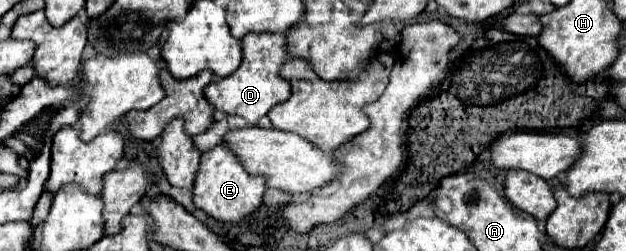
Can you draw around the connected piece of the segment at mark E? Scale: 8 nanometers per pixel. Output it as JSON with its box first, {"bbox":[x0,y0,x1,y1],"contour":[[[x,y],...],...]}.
{"bbox":[193,146,265,222],"contour":[[[215,146],[201,156],[201,166],[193,184],[193,204],[197,210],[213,216],[219,222],[239,222],[261,206],[265,192],[265,180],[261,176],[249,176],[241,162],[225,146]]]}

